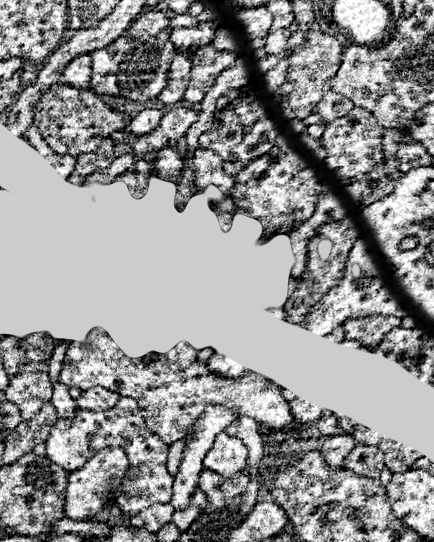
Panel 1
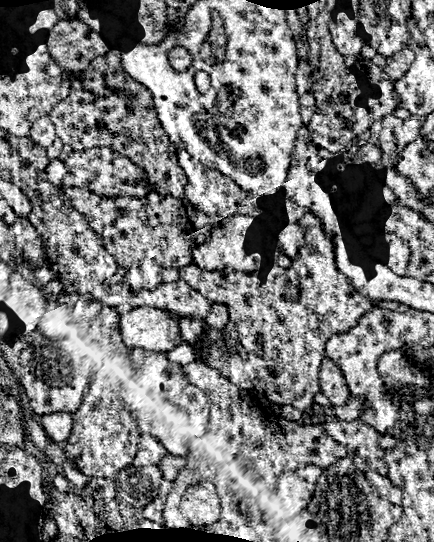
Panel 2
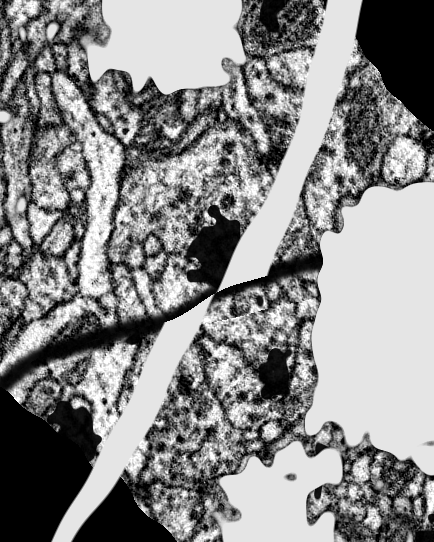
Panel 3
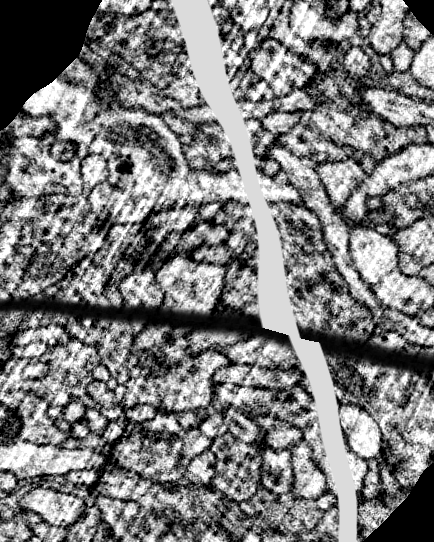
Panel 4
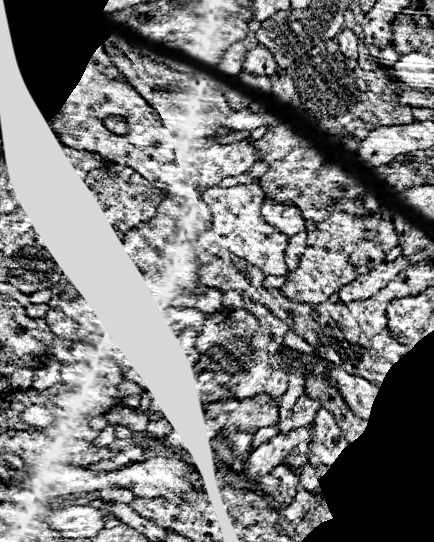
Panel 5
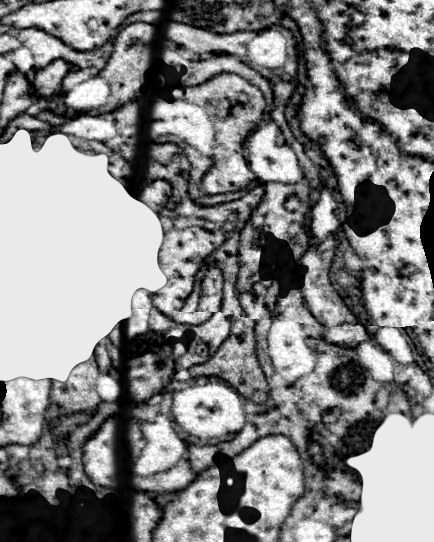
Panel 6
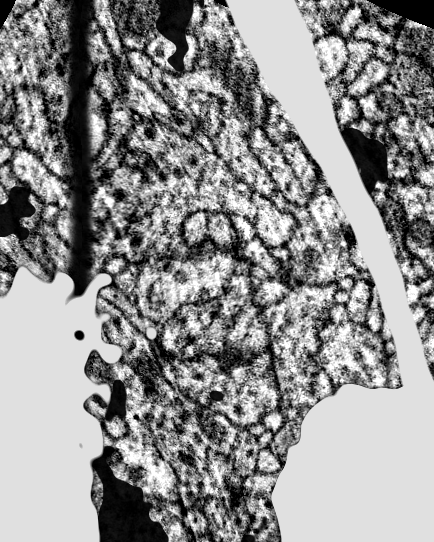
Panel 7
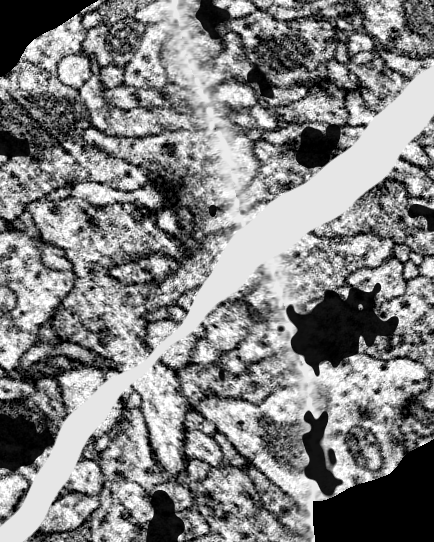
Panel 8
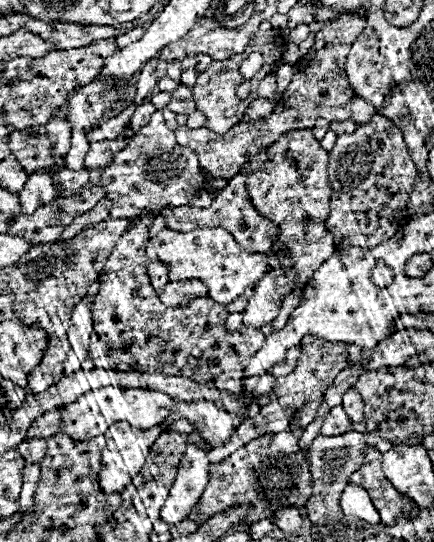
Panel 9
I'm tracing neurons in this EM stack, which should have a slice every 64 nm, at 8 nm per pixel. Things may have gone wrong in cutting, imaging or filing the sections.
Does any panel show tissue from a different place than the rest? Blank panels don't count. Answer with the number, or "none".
6

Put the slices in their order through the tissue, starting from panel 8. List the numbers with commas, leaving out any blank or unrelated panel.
8, 1, 2, 3, 7, 4, 9, 5

